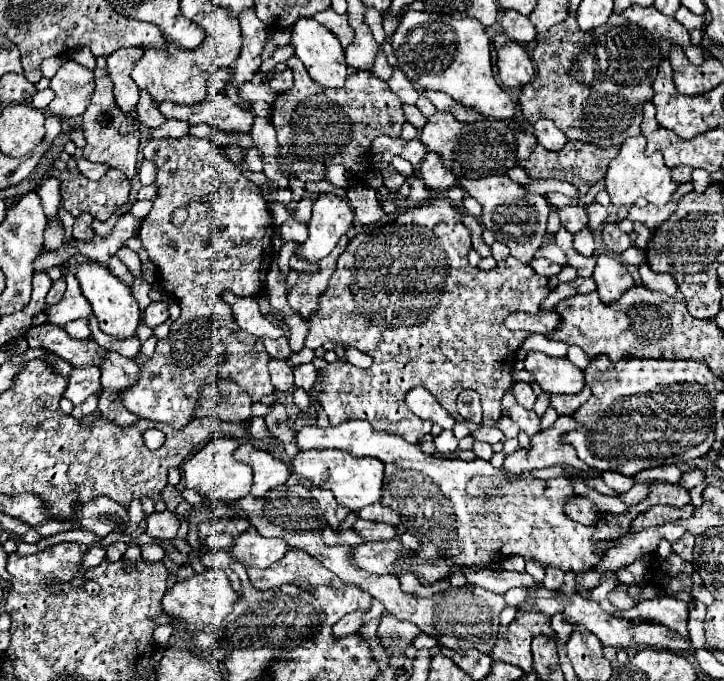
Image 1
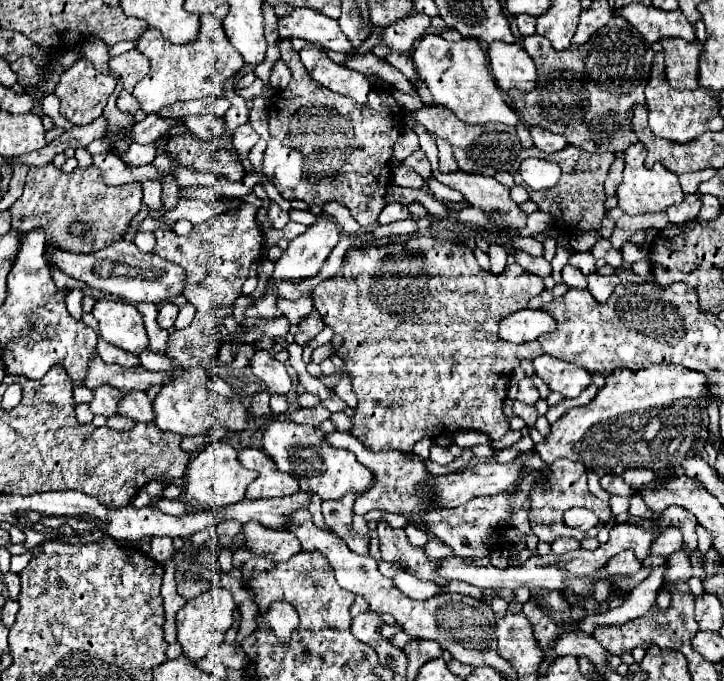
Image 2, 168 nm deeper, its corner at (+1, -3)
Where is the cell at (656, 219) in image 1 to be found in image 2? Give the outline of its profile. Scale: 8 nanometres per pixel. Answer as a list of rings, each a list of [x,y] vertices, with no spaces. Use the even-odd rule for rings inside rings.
[[[685,194],[685,200],[681,204],[671,206],[665,214],[669,216],[669,220],[673,224],[683,224],[683,222],[689,222],[689,220],[695,220],[699,210],[701,210],[699,194]]]

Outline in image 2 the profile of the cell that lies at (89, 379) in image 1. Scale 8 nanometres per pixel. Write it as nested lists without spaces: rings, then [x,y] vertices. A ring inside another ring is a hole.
[[[99,388],[93,394],[95,394],[95,398],[91,402],[91,412],[101,414],[105,418],[119,414],[117,406],[123,400],[123,392],[121,390],[117,390],[117,388]]]

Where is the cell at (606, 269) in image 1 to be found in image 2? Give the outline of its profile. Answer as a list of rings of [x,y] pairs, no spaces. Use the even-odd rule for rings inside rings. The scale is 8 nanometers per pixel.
[[[589,274],[587,276],[587,288],[589,292],[593,294],[595,300],[599,302],[605,302],[613,288],[619,284],[619,276],[617,274],[611,274],[611,276],[603,276],[603,274]]]

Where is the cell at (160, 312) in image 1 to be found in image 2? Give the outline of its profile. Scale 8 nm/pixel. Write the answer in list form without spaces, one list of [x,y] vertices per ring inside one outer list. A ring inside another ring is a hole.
[[[171,302],[163,304],[163,306],[159,308],[159,316],[157,316],[159,326],[161,326],[161,328],[165,328],[165,330],[169,330],[169,328],[175,324],[177,314],[179,314],[179,308],[177,308],[175,304],[171,304]]]

